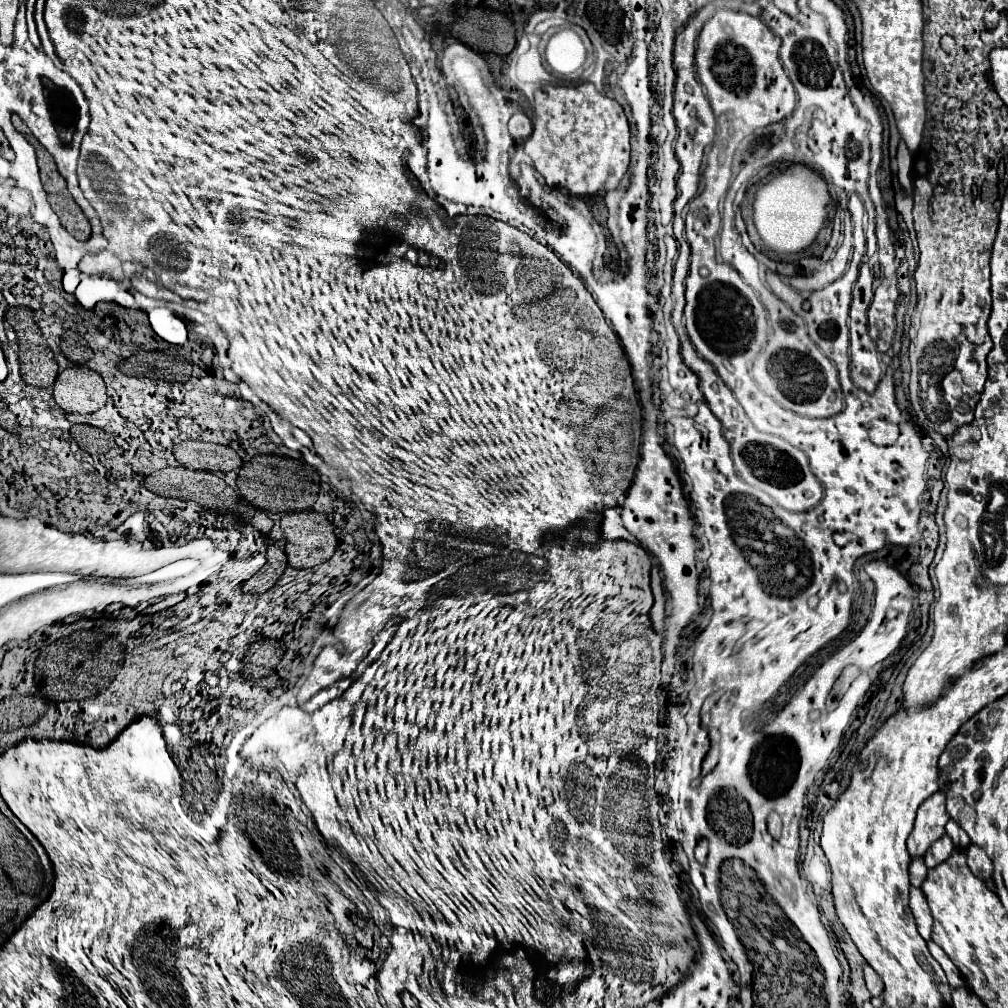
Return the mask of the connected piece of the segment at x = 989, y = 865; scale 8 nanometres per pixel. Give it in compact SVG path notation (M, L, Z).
M977 845L967 847L967 865L975 873L975 877L981 877L983 881L993 879L993 861L987 857L983 847Z

